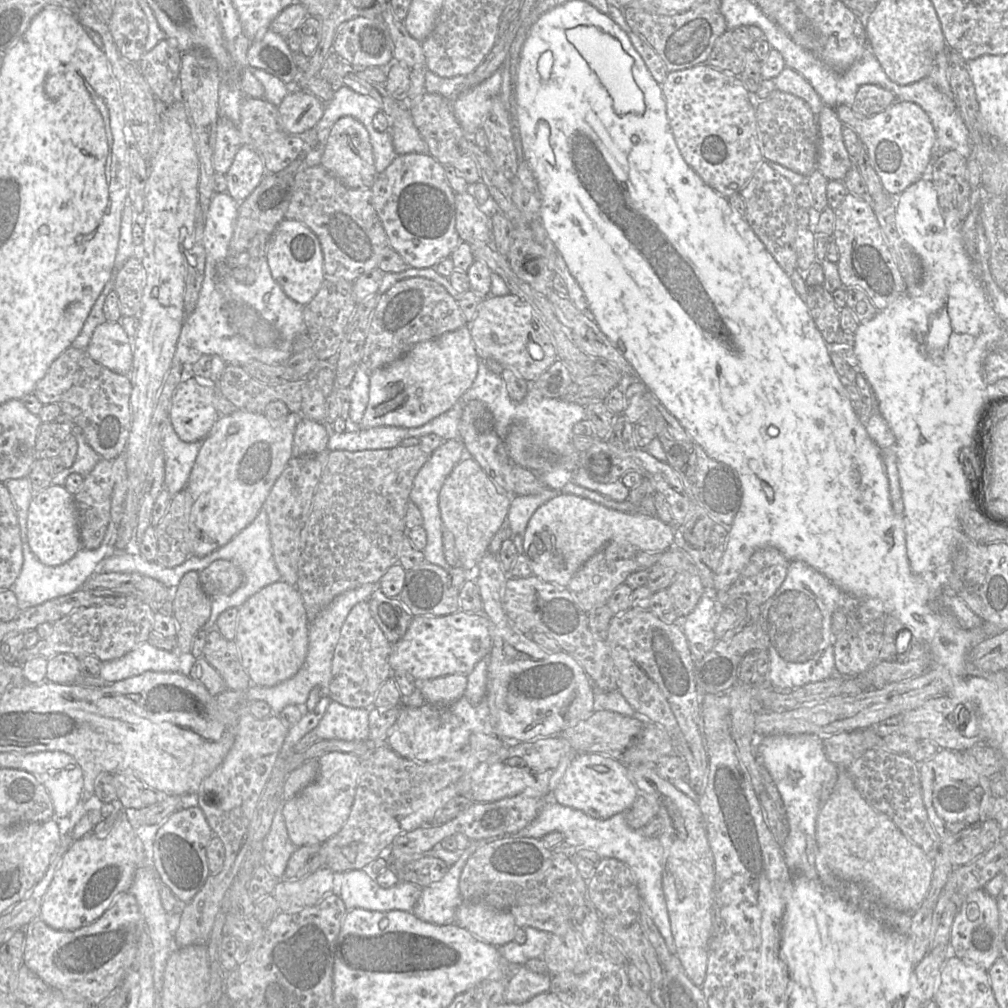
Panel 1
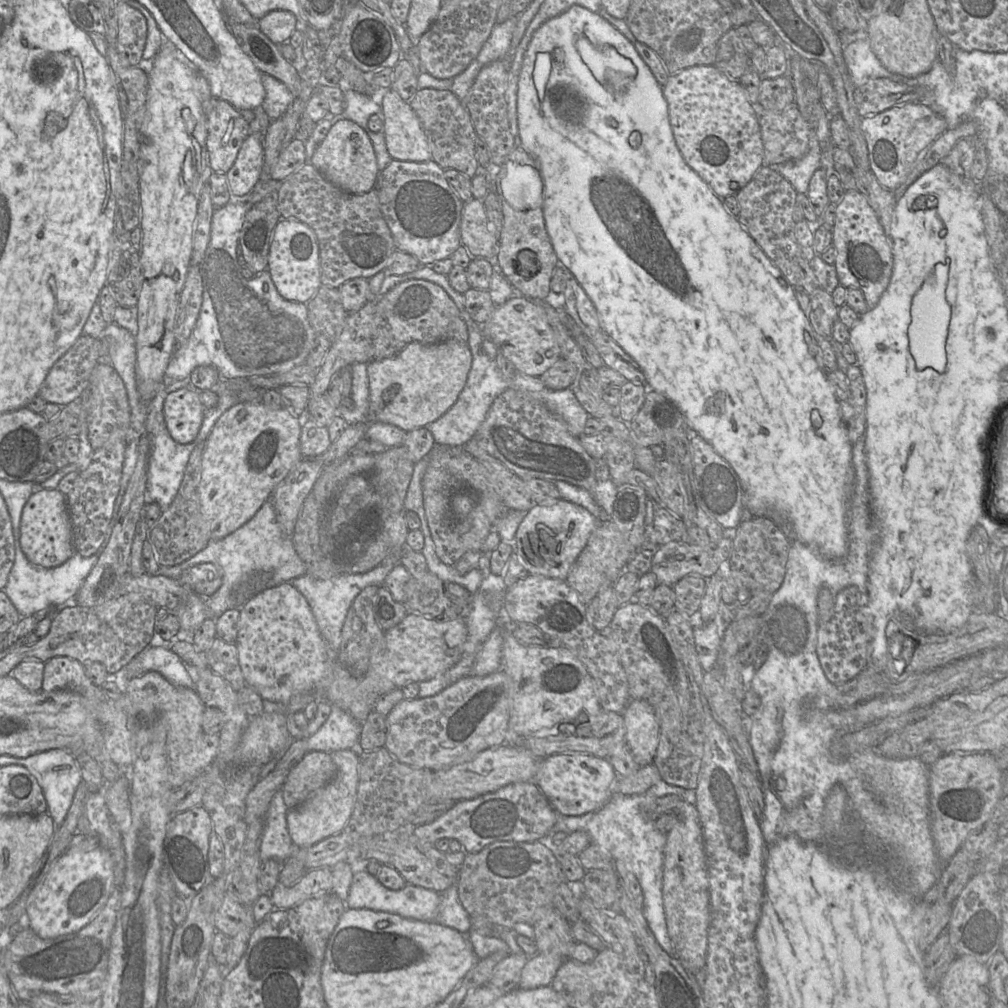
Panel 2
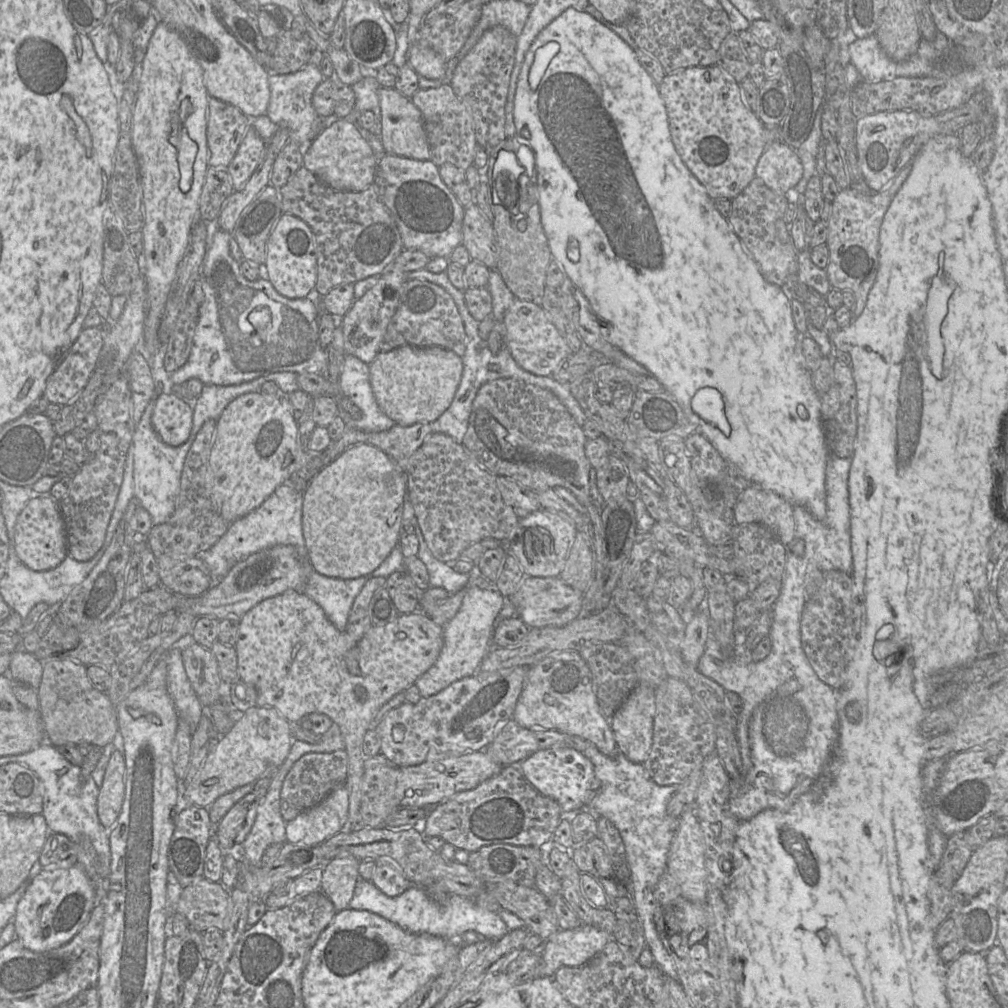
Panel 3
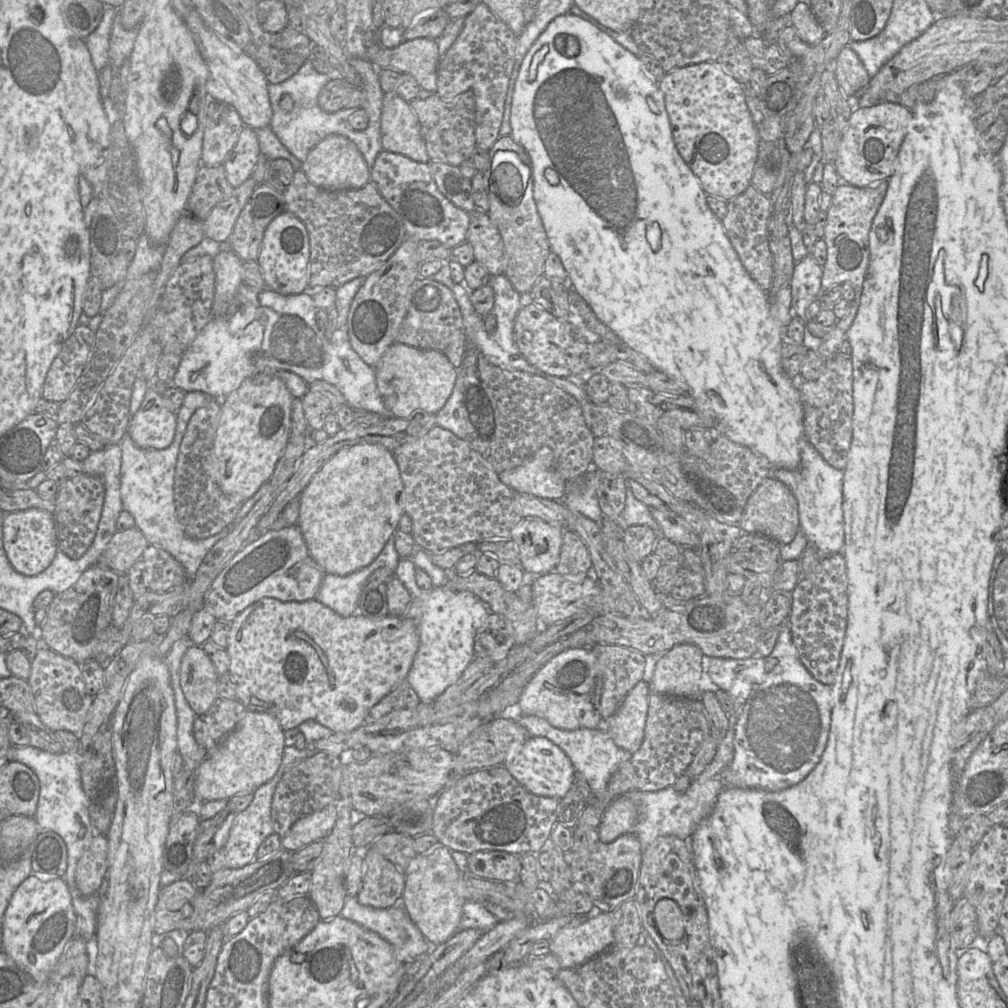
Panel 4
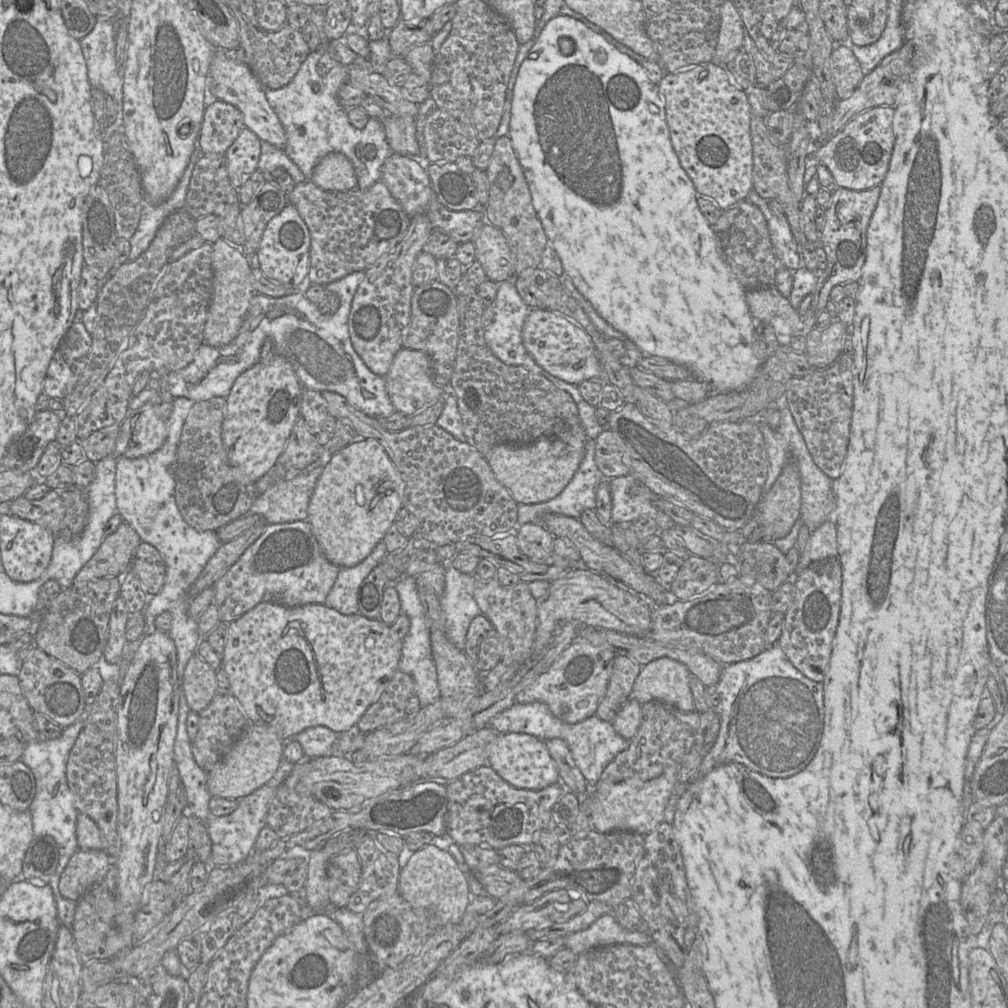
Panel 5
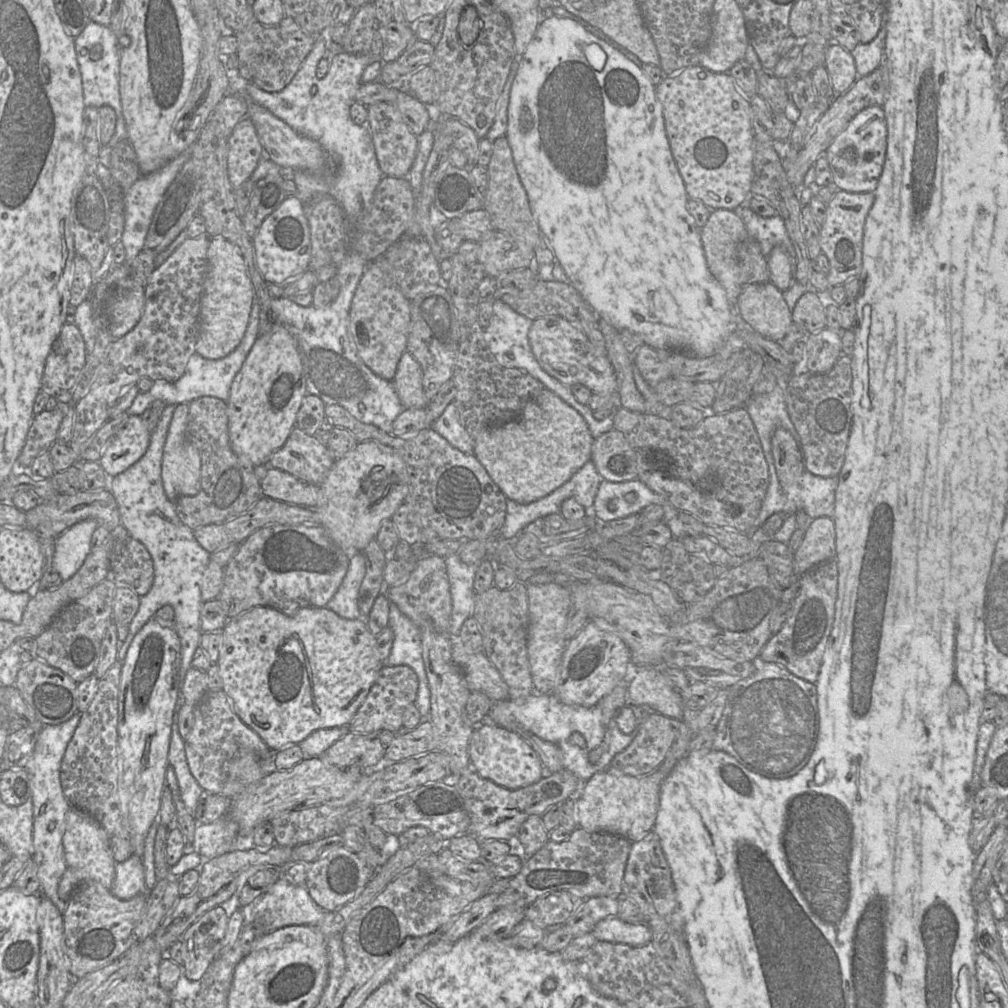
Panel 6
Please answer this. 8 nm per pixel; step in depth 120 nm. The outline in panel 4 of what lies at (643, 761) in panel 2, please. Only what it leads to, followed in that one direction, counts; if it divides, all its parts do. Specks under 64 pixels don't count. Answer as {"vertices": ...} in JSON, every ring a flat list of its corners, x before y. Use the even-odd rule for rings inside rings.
{"vertices":[[641,679,628,692,615,713,604,722,605,730,615,745,631,754,643,742,650,694,649,683]]}

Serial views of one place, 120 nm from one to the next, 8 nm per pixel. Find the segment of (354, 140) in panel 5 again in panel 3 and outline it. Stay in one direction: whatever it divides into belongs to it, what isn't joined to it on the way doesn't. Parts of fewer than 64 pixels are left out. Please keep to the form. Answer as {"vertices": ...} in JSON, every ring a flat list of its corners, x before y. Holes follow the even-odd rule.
{"vertices":[[310,63,305,64,294,73,285,75,269,74,268,76,270,100,266,115,278,127,287,128,289,140,296,142,303,148,309,146,324,128,340,119,335,115,320,117,312,106,313,92,324,79,319,67]]}

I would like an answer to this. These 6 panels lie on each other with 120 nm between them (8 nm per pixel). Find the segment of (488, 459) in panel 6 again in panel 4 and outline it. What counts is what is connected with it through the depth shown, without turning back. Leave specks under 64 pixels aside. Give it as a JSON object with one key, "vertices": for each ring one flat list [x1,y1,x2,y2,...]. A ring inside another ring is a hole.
{"vertices":[[542,446,521,465,498,473,498,477,515,493,556,501,564,496,566,481,555,471,553,451,548,446]]}

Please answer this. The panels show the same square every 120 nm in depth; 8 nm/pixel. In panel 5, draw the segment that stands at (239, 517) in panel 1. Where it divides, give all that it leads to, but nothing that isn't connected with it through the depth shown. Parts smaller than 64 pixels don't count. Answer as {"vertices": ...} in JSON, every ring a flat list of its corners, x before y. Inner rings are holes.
{"vertices":[[278,354,269,361,260,360,235,380,226,398,222,441,232,465,253,482,267,474,284,451,300,415,304,389,292,365]]}

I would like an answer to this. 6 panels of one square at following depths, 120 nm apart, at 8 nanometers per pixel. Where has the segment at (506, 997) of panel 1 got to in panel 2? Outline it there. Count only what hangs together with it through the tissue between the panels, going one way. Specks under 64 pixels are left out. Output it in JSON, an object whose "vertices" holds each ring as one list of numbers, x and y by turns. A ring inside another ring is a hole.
{"vertices":[[539,952,536,956,528,959,524,965,518,987,522,989,534,989,549,986,565,956,548,955]]}

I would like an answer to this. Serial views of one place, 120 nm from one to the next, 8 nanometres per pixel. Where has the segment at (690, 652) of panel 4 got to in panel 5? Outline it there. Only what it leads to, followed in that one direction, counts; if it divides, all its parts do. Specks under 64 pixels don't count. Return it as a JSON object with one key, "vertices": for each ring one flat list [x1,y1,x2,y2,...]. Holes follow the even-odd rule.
{"vertices":[[668,657,658,658,642,666,631,691,640,704,663,702,681,712,695,710,689,686,688,668]]}

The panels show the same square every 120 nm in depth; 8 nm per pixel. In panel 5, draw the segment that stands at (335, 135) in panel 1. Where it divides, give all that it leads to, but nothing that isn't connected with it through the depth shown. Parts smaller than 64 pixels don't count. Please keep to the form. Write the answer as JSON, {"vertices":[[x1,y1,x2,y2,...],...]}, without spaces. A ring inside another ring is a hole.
{"vertices":[[341,153,325,156,315,166,310,180,324,191,343,192,357,188,353,165]]}

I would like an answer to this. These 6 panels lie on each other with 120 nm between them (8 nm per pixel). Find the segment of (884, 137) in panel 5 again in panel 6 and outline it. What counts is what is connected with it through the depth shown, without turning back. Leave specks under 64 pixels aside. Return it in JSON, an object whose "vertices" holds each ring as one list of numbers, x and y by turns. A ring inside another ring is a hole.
{"vertices":[[869,106,857,113,825,151,833,186,847,192,874,192,882,174,888,129,883,106]]}

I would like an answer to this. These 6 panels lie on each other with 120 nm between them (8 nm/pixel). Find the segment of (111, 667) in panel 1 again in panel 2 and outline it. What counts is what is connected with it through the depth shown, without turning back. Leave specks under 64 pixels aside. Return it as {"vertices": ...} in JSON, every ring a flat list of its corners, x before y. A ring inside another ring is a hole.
{"vertices":[[157,637,118,673,111,674,132,679,148,671,158,671,171,683,195,689,195,683,189,675,185,663,171,649,171,641,160,641]]}

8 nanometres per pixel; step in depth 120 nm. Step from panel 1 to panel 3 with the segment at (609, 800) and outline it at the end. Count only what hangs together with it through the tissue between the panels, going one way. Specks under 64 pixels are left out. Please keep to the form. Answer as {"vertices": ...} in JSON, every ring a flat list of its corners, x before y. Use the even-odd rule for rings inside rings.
{"vertices":[[571,747,539,750,518,765,525,779,543,796,556,801,564,816,573,815,586,806,586,796,595,779,592,762]]}

